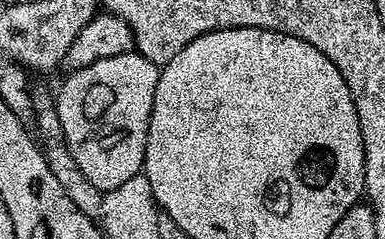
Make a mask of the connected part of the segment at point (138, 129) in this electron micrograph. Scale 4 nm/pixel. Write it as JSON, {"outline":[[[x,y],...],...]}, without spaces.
{"outline":[[[139,54],[102,58],[77,72],[65,75],[54,103],[62,134],[78,170],[102,193],[141,175],[161,65]]]}

